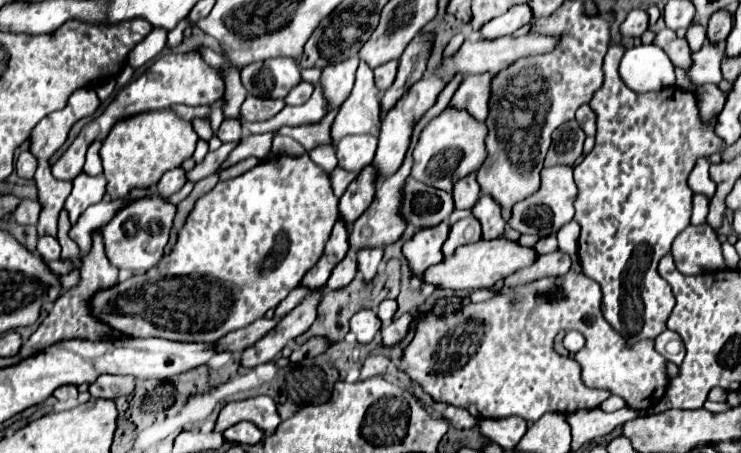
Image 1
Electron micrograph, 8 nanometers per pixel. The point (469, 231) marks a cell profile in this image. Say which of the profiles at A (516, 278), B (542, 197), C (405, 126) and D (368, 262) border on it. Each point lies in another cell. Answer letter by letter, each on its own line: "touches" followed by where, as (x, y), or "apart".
A: apart
B: apart
C: apart
D: apart

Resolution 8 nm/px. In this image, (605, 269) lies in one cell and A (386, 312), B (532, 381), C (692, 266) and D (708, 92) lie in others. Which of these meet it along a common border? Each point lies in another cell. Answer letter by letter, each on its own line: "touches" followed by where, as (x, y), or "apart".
A: apart
B: touches (604, 317)
C: touches (676, 237)
D: touches (698, 111)

